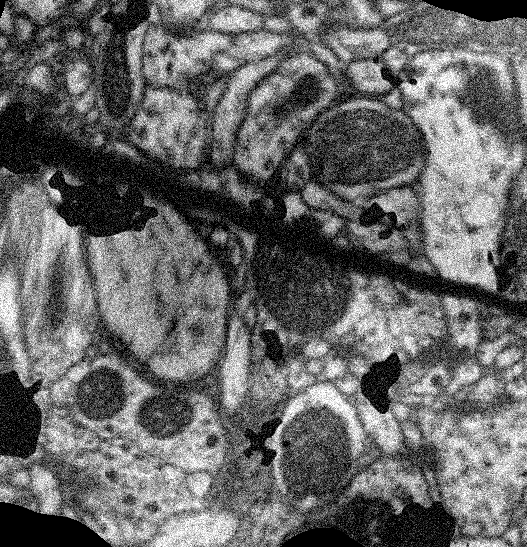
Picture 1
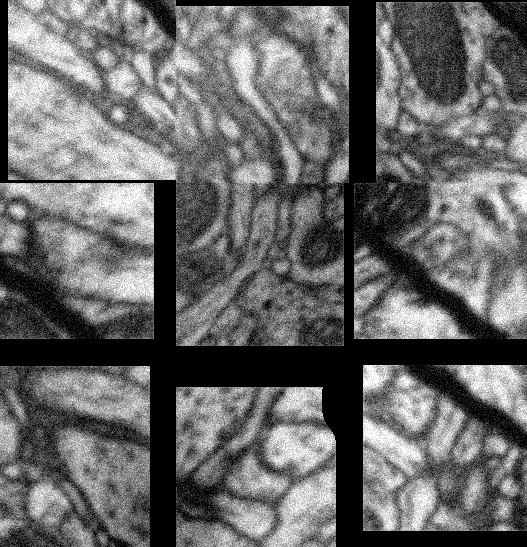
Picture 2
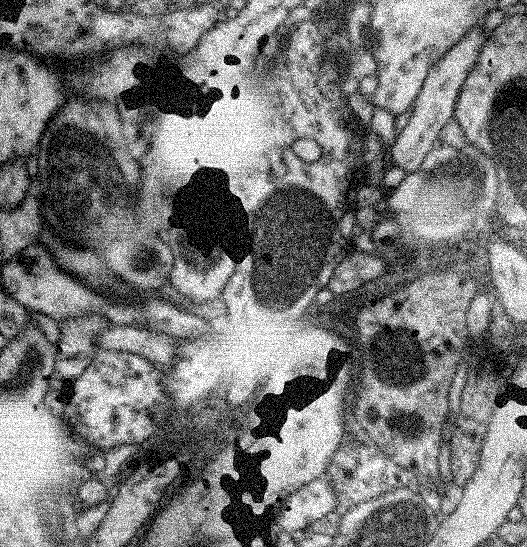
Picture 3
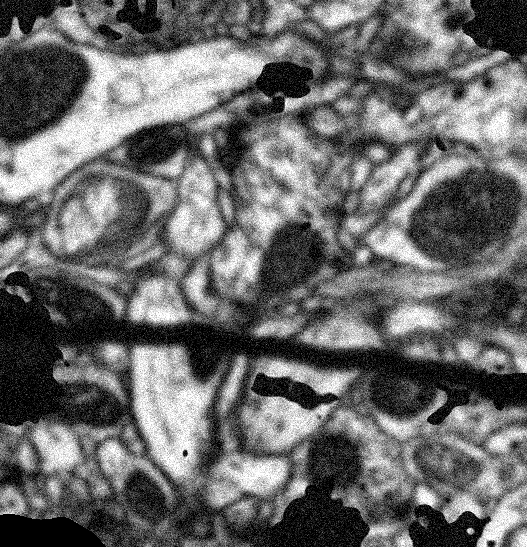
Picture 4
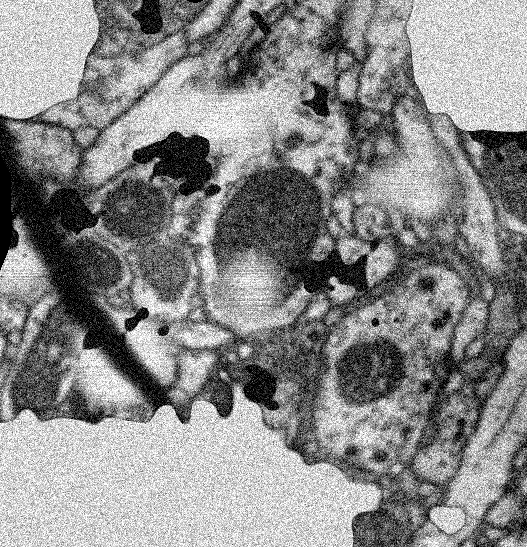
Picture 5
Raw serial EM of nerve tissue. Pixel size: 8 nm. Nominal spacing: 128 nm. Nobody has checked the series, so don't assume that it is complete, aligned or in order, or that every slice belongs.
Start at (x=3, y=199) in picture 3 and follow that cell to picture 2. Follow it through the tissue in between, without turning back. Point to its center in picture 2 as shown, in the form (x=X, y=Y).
(x=247, y=481)

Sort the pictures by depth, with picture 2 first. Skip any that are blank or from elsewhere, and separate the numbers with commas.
2, 5, 3, 1, 4

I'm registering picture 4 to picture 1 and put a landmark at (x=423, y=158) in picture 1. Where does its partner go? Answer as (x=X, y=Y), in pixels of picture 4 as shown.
(x=88, y=158)

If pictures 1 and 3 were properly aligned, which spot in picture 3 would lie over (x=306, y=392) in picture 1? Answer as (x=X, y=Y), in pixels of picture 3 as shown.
(x=386, y=221)

